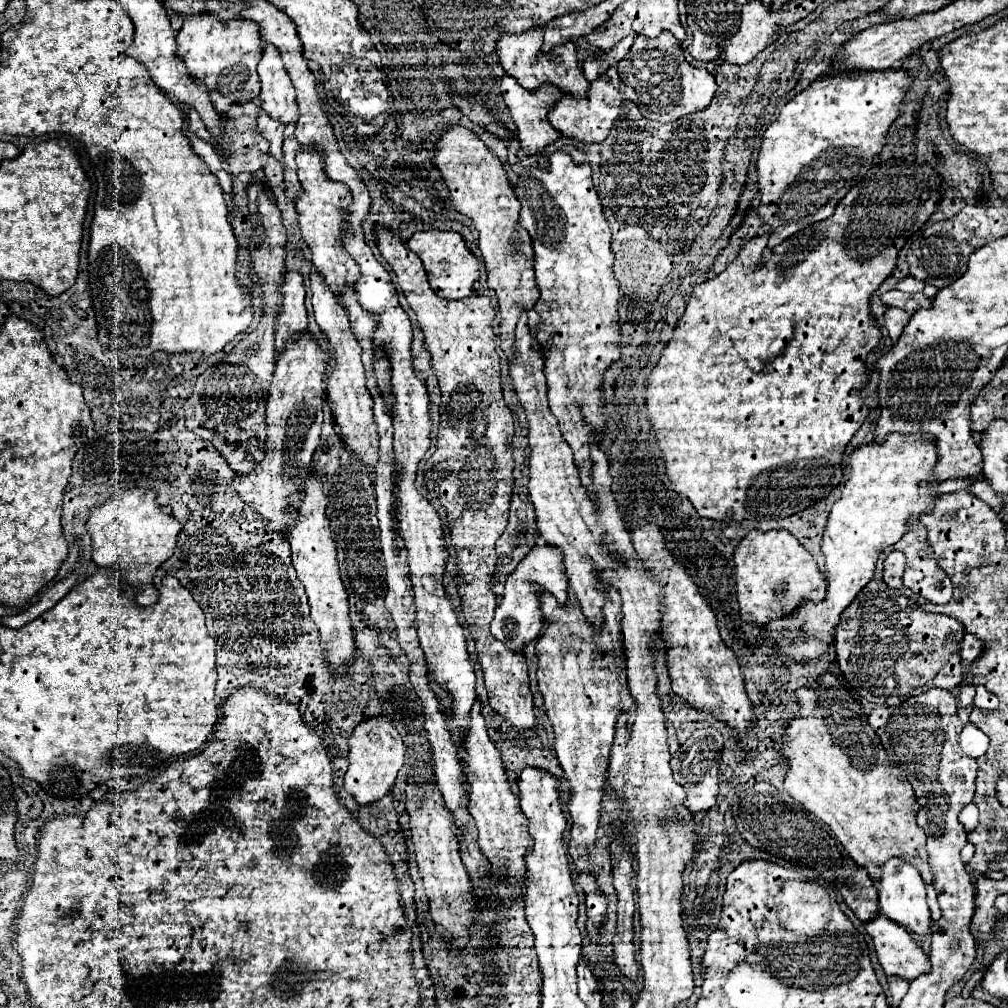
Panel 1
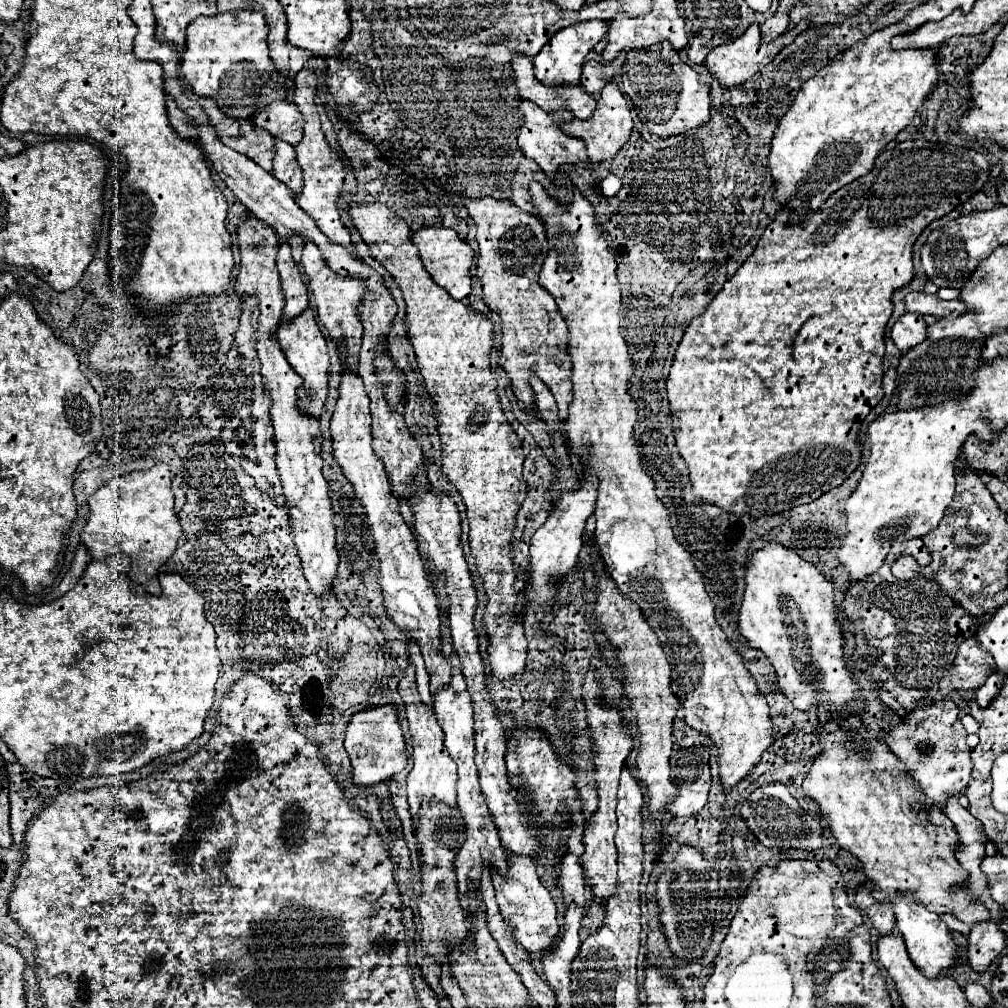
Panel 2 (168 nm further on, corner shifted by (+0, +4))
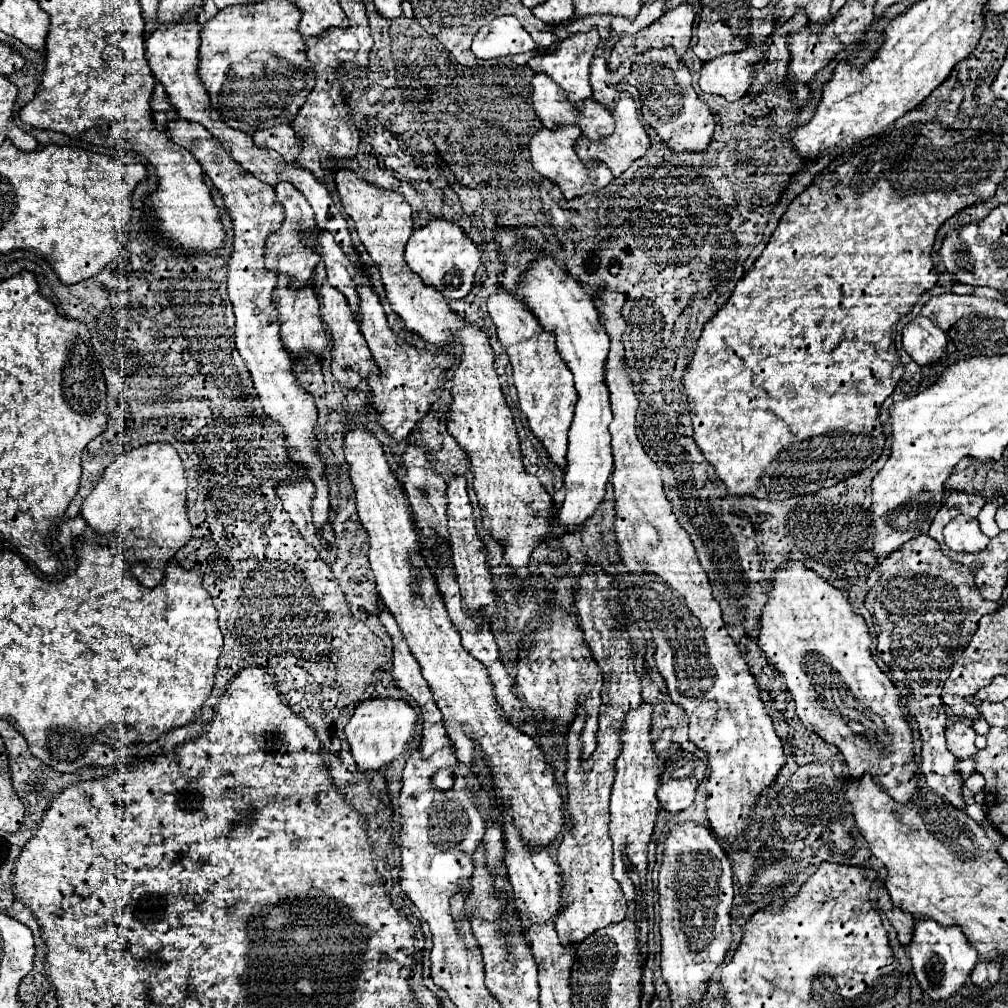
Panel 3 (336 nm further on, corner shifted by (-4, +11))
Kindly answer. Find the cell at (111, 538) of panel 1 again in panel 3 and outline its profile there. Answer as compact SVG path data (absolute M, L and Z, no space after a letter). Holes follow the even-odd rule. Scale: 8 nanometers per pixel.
M155 442L125 452L111 462L91 494L83 500L81 516L97 534L123 534L135 540L133 576L143 586L157 586L167 562L191 538L185 510L185 472L177 450L167 442ZM139 546L143 550L139 550ZM139 552L139 554L137 554Z

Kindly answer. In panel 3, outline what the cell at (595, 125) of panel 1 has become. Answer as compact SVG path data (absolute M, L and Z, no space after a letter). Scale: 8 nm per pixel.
M629 92L619 94L613 118L615 118L615 132L611 136L605 136L605 140L597 140L597 142L585 140L585 136L579 136L575 150L581 156L581 160L601 160L609 166L613 176L621 176L633 160L637 160L645 154L645 150L649 148L649 136L647 136L639 116L637 116L637 108L635 108L635 102L633 102Z

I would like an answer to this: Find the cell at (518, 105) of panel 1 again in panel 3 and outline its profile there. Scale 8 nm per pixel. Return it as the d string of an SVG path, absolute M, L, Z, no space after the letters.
M543 126L529 140L529 154L531 154L533 168L539 174L543 174L545 178L549 178L551 182L555 182L567 200L581 196L585 192L599 190L613 180L613 174L609 172L609 168L605 168L605 164L583 162L577 156L573 146L575 146L575 140L579 136L581 136L581 128L577 128L577 126L555 126L555 130L549 130Z

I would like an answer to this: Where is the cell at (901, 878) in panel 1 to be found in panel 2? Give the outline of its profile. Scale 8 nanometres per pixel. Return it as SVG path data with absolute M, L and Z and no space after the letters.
M899 895L891 901L891 907L895 911L895 919L897 919L897 931L901 933L907 953L911 957L911 961L917 965L917 969L921 969L921 973L929 979L935 979L943 973L943 969L955 967L959 965L959 943L955 941L955 937L951 935L951 931L947 929L947 925L941 921L939 915L927 911L925 907L919 907L919 903L913 901L913 895Z

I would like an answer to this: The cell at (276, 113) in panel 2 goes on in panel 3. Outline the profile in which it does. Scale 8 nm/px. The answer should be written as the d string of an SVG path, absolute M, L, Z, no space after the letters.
M281 122L273 128L255 132L253 140L255 140L257 146L277 150L287 162L293 162L297 158L297 154L301 152L301 142L295 134L295 128L289 122Z

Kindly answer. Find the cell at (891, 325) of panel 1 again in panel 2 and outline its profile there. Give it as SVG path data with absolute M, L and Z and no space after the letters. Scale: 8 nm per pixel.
M905 313L897 319L897 323L891 327L891 339L901 349L901 353L913 349L917 343L921 343L927 337L927 323L921 315Z

